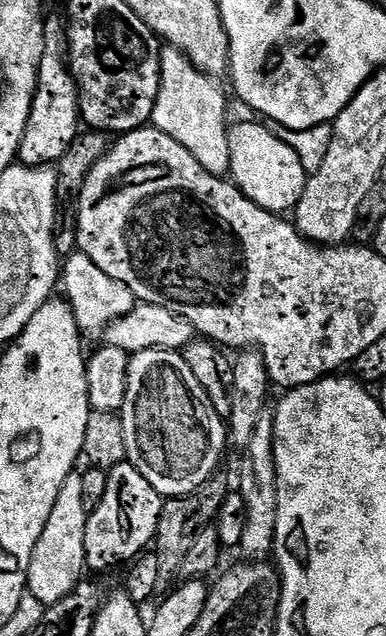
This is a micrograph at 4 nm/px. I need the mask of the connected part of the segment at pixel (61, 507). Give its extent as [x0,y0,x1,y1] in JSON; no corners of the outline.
[27,473,89,605]

